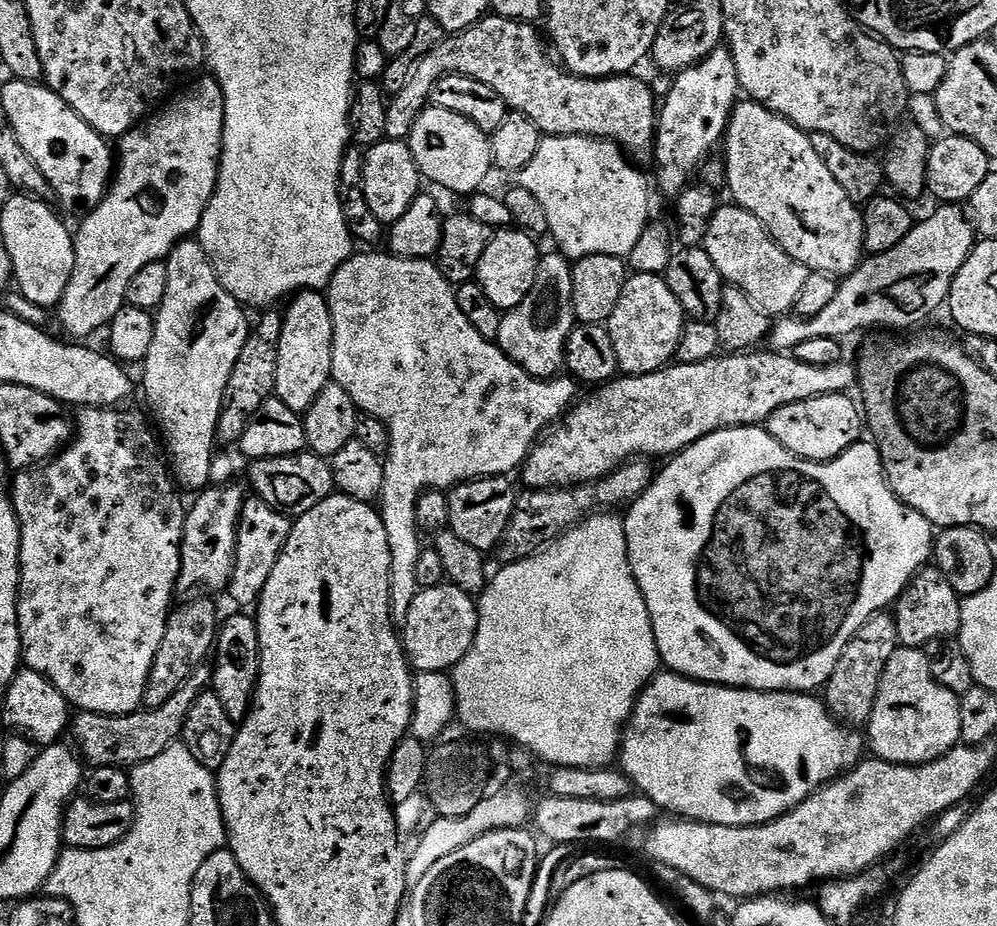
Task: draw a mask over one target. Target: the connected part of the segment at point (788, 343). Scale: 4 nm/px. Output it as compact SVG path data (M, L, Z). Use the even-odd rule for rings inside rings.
M947 203L939 205L938 210L934 213L932 213L924 222L915 223L913 225L913 228L894 248L892 251L886 251L877 253L874 255L871 255L870 257L867 257L855 270L855 272L852 272L851 275L848 277L845 277L841 284L837 287L837 291L835 294L834 302L830 302L828 306L826 306L826 309L822 310L822 313L816 315L816 316L809 316L809 317L800 317L795 314L790 314L784 317L781 317L780 319L777 319L773 323L772 332L768 339L769 347L773 351L777 351L781 354L795 351L796 347L800 345L802 342L810 341L811 338L818 338L818 337L834 337L836 339L845 338L844 336L848 336L850 334L854 334L864 328L870 328L872 326L910 326L912 324L918 324L922 320L926 319L928 315L930 315L932 312L936 311L940 306L941 308L945 305L945 302L948 299L949 290L952 288L952 282L958 272L958 270L963 266L965 262L965 258L969 255L969 253L973 250L975 247L977 240L978 240L978 234L975 228L975 225L969 220L969 217L967 216L967 213L963 212L962 206L955 204L955 203Z

